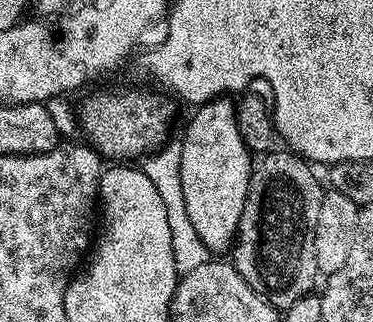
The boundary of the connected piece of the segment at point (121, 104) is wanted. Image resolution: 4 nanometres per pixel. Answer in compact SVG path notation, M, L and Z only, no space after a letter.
M103 89L100 93L91 93L80 105L77 105L77 125L85 136L86 144L90 145L100 158L111 163L131 163L134 157L146 158L168 144L171 124L175 121L176 102L162 92L150 93L147 89Z

